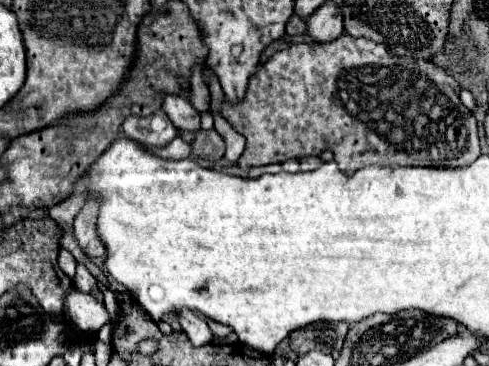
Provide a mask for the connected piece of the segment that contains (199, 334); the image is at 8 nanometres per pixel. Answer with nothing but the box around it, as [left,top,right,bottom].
[178,311,214,347]

